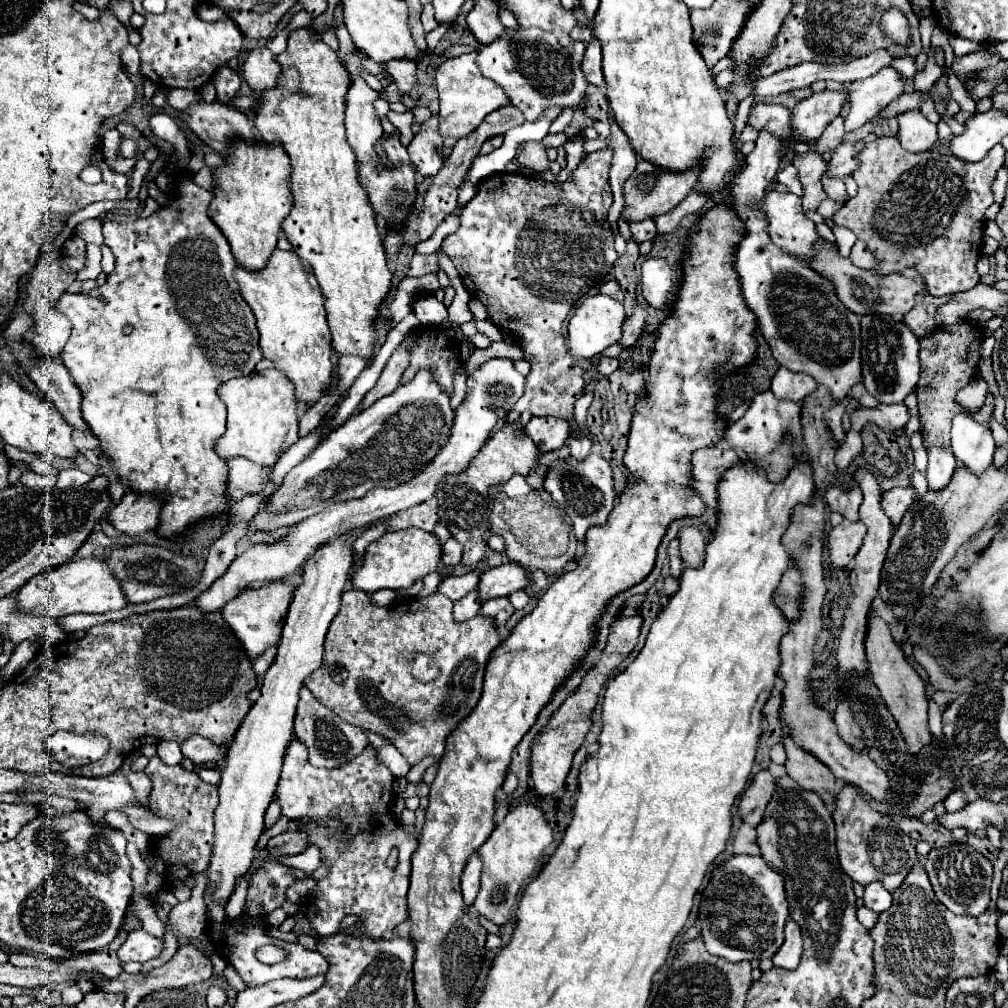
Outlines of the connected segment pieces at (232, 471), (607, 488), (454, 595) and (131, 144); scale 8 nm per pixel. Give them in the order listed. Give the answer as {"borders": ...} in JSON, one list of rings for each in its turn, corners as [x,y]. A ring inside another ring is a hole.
{"borders":[[[[243,457],[227,459],[229,465],[229,509],[233,503],[241,501],[245,495],[259,495],[271,475],[271,469],[259,467]]],[[[591,453],[581,461],[567,457],[567,459],[559,459],[559,461],[551,463],[547,469],[547,475],[543,479],[543,489],[567,513],[567,517],[573,523],[573,531],[575,531],[575,537],[579,543],[585,541],[585,533],[589,527],[603,525],[607,521],[607,517],[613,509],[613,503],[617,499],[617,495],[613,491],[613,471],[611,471],[609,463],[597,453]]],[[[471,571],[471,573],[465,573],[461,577],[449,577],[449,579],[441,581],[439,593],[449,597],[451,601],[457,601],[457,599],[461,599],[461,595],[465,595],[465,591],[475,589],[479,579],[481,579],[479,571]]],[[[122,138],[117,155],[123,157],[123,159],[127,159],[127,157],[135,157],[137,151],[139,151],[139,143],[129,138]]]]}

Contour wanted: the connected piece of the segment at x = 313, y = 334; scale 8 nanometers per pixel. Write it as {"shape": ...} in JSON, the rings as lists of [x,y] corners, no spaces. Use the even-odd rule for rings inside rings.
{"shape":[[[275,249],[261,271],[247,271],[237,263],[235,281],[255,313],[263,357],[289,377],[299,401],[317,401],[331,379],[331,331],[325,317],[325,295],[313,269],[305,267],[295,251]]]}

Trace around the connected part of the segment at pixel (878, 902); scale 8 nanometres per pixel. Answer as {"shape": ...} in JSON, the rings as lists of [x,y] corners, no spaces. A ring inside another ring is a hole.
{"shape":[[[869,883],[865,885],[865,895],[863,895],[863,905],[875,913],[883,913],[891,905],[893,897],[891,893],[881,885],[881,883]]]}

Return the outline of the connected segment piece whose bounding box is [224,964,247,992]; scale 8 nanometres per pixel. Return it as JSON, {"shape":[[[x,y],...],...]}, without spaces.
{"shape":[[[228,964],[224,970],[224,976],[226,977],[228,984],[237,992],[247,989],[247,985],[245,985],[241,977],[237,973],[232,973],[232,971],[236,970],[232,965]]]}

